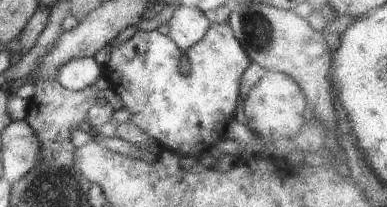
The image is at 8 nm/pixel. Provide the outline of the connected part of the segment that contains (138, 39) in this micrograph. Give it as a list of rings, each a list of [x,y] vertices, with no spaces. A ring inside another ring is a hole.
[[[210,22],[206,35],[186,51],[181,51],[169,35],[163,35],[157,29],[137,30],[125,43],[110,51],[110,61],[101,72],[102,77],[112,83],[113,90],[122,99],[124,109],[130,111],[127,121],[133,122],[162,150],[168,149],[179,158],[193,157],[198,160],[212,156],[213,147],[224,138],[224,127],[230,119],[236,117],[240,80],[250,64],[248,55],[238,43],[230,26],[227,23]],[[184,55],[190,63],[188,75],[180,73],[180,61]]]

